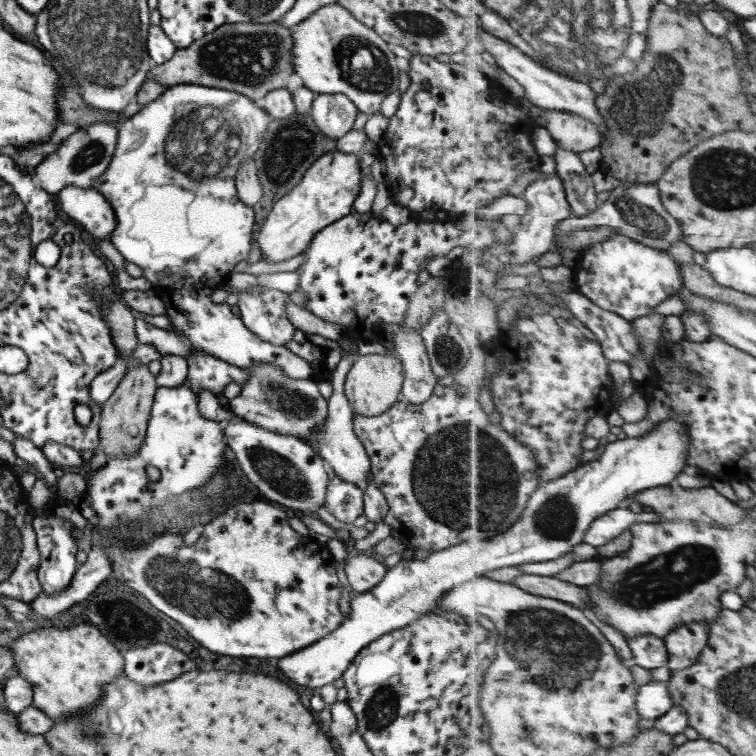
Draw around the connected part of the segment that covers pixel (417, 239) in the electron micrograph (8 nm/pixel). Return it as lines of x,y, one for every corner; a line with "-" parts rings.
370,211
352,212
319,230
307,245
306,260
294,272
297,276
297,290
307,296
302,307
323,322
339,324
343,328
341,335
351,346
358,341
377,342
383,336
383,324
395,328
403,322
409,298
418,287
416,282
419,271
424,270
424,265
430,258
454,256
459,248
474,244
484,250
496,244
490,216
481,218
474,224
433,223
412,218
406,224
394,226

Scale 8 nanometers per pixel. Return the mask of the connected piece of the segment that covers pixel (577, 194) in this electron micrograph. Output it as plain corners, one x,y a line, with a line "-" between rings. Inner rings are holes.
559,145
554,158
556,173
563,179
575,217
583,218
599,208
601,203
597,200
593,178
589,175
589,168
581,162
579,153

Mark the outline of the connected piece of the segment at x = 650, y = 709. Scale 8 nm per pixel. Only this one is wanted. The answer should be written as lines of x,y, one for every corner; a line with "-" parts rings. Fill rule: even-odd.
651,680
641,686
639,695
636,697
636,704
642,719
656,721
664,716
676,706
670,681

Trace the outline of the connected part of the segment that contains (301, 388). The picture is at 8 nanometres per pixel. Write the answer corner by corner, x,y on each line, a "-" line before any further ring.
263,362
245,369
249,371
249,380
245,384
239,384
238,395
228,400
229,410
240,420
265,430
297,437
310,444
311,433
327,419
326,400
317,390
317,384
310,379
295,380
283,376
283,372
271,362

